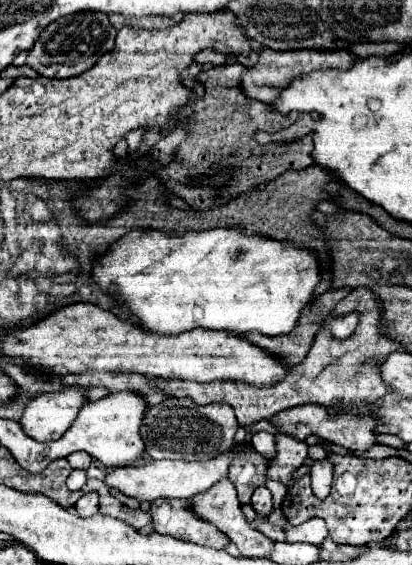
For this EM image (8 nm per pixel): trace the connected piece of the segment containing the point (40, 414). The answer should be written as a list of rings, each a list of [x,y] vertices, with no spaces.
[[[63,387],[59,391],[35,395],[21,417],[25,433],[37,441],[59,439],[89,401],[87,389],[89,387]]]

